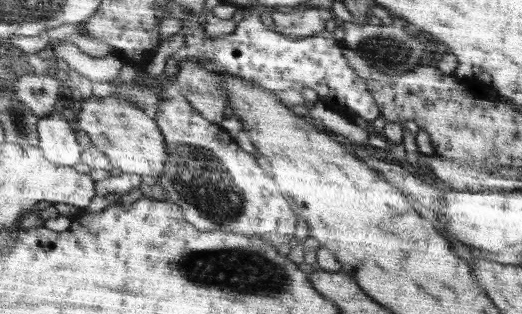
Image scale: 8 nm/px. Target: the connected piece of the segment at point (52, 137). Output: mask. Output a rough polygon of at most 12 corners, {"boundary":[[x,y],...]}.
{"boundary":[[62,109],[38,119],[38,146],[57,166],[81,159]]}

